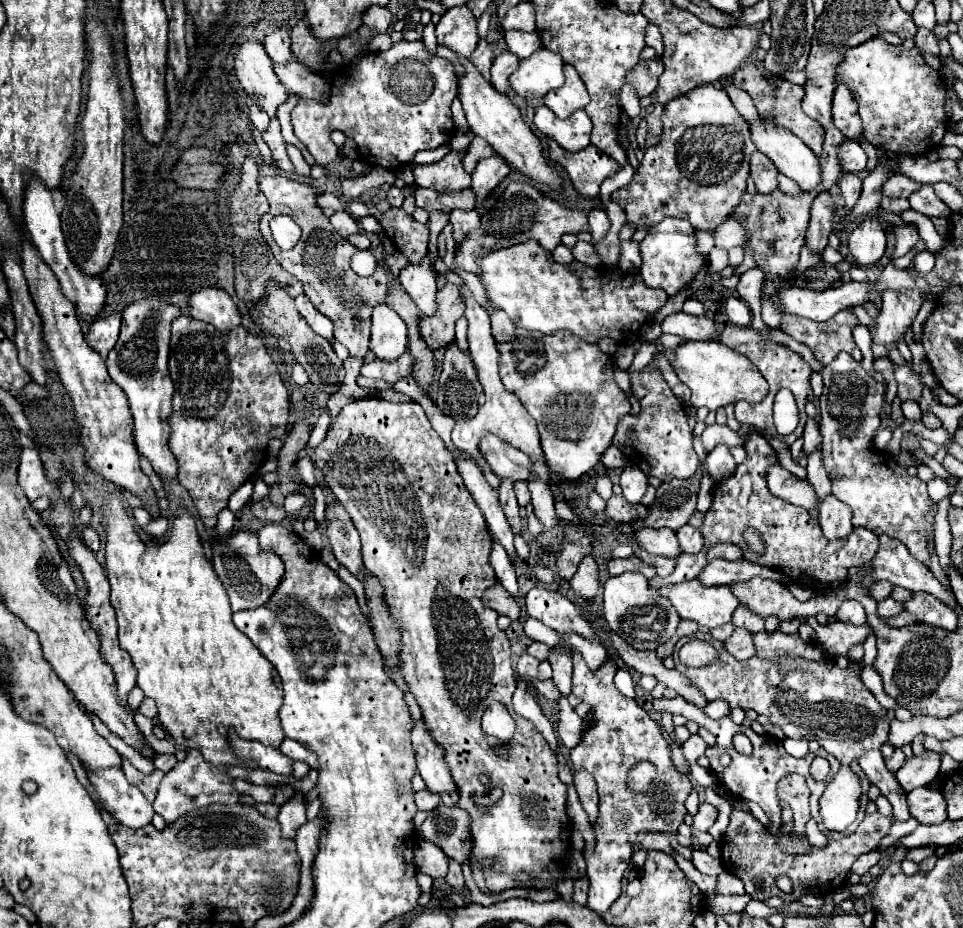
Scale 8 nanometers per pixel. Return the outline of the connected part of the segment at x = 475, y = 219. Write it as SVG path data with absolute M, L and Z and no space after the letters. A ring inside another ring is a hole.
M456 208L456 212L450 214L450 224L454 228L454 238L460 244L464 240L464 234L470 232L472 228L480 226L480 214L476 210L468 210L468 212L460 212Z

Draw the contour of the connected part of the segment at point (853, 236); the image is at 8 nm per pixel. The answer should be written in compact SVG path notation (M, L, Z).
M864 220L854 232L850 232L846 246L858 266L876 264L886 248L884 226L880 220Z

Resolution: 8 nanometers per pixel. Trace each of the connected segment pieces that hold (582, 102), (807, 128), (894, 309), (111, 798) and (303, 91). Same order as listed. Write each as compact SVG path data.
M564 64L564 74L566 74L564 86L548 92L548 96L544 96L544 104L558 118L568 118L572 112L584 108L590 102L586 86L584 86L582 78L578 76L576 68L572 68L570 64Z
M748 60L738 72L734 72L734 86L746 90L752 100L754 100L754 106L760 114L760 118L764 120L770 120L772 124L780 126L780 128L786 128L788 132L796 134L816 156L822 154L822 142L824 142L824 128L820 124L816 124L816 120L808 118L802 108L800 108L800 100L804 96L804 88L798 86L798 84L792 84L788 80L782 80L782 78L766 78L762 74L762 70L758 70L752 60Z
M916 290L884 292L882 308L874 318L874 326L868 328L874 344L882 344L890 352L904 338L908 326L912 326L922 302L920 292Z
M110 768L104 772L88 772L88 778L96 786L104 808L124 826L142 828L152 822L152 802L124 778L122 770Z
M296 58L290 60L290 64L276 64L274 72L290 92L302 98L326 102L330 96L330 82L322 76L316 76L316 72L308 72L308 68L304 68L304 64L298 64Z

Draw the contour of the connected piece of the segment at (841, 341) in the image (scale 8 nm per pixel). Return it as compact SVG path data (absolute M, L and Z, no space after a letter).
M852 310L838 312L832 320L824 324L816 324L808 318L796 318L784 312L780 330L790 334L794 340L810 346L814 356L824 366L828 366L838 356L840 350L852 352L856 360L862 360L862 354L850 336L850 328L854 328L856 324L858 324L858 318Z

